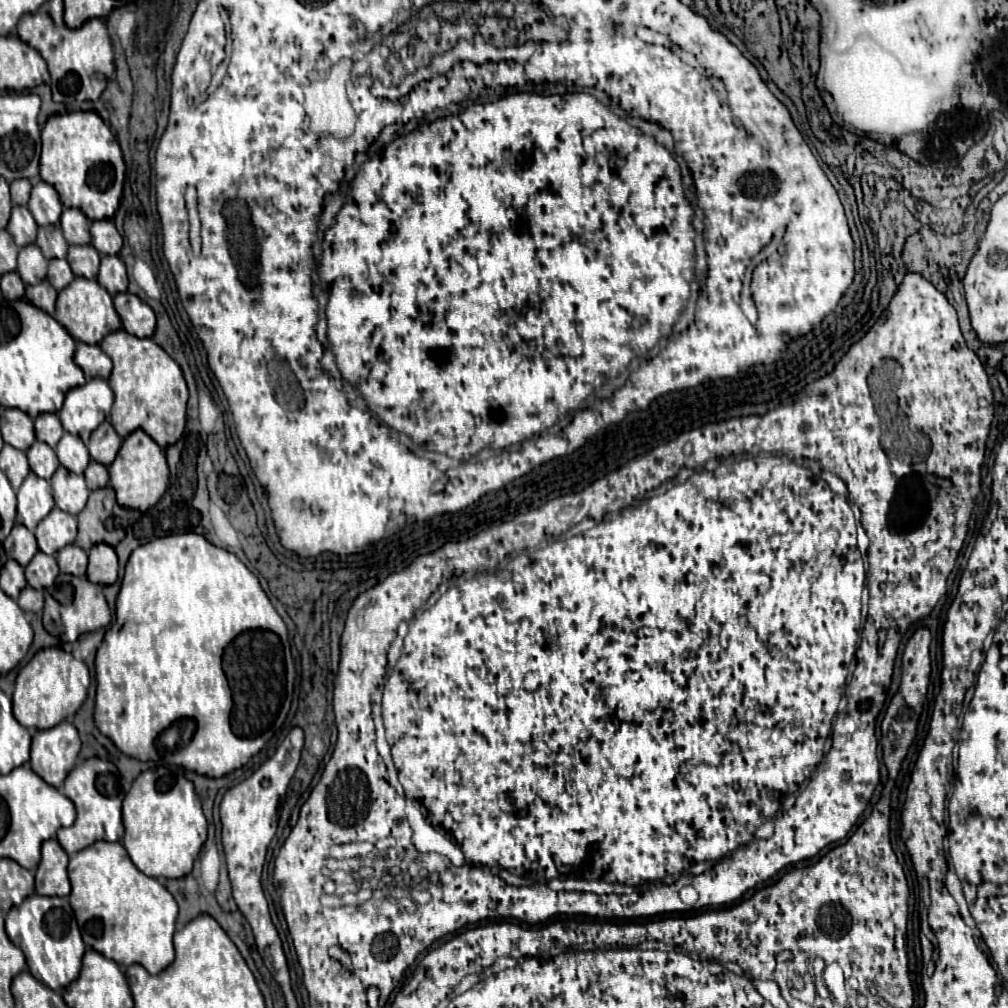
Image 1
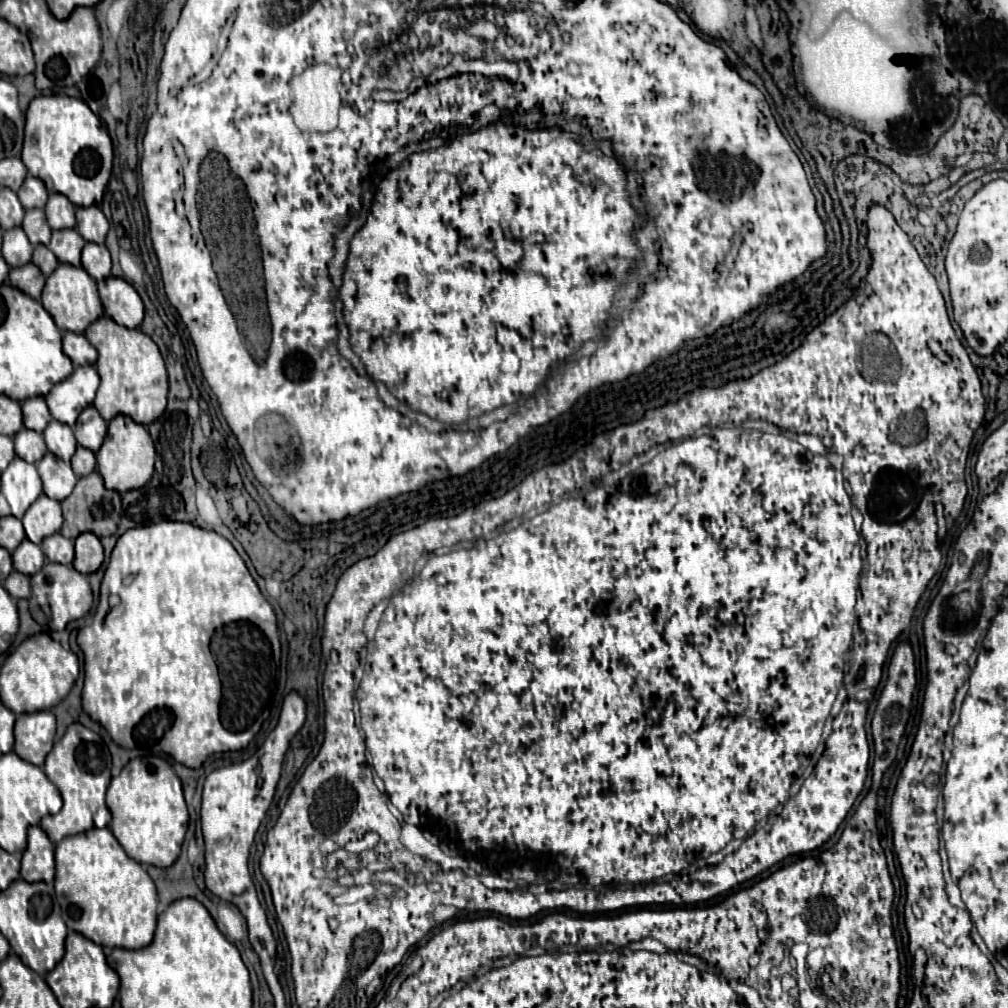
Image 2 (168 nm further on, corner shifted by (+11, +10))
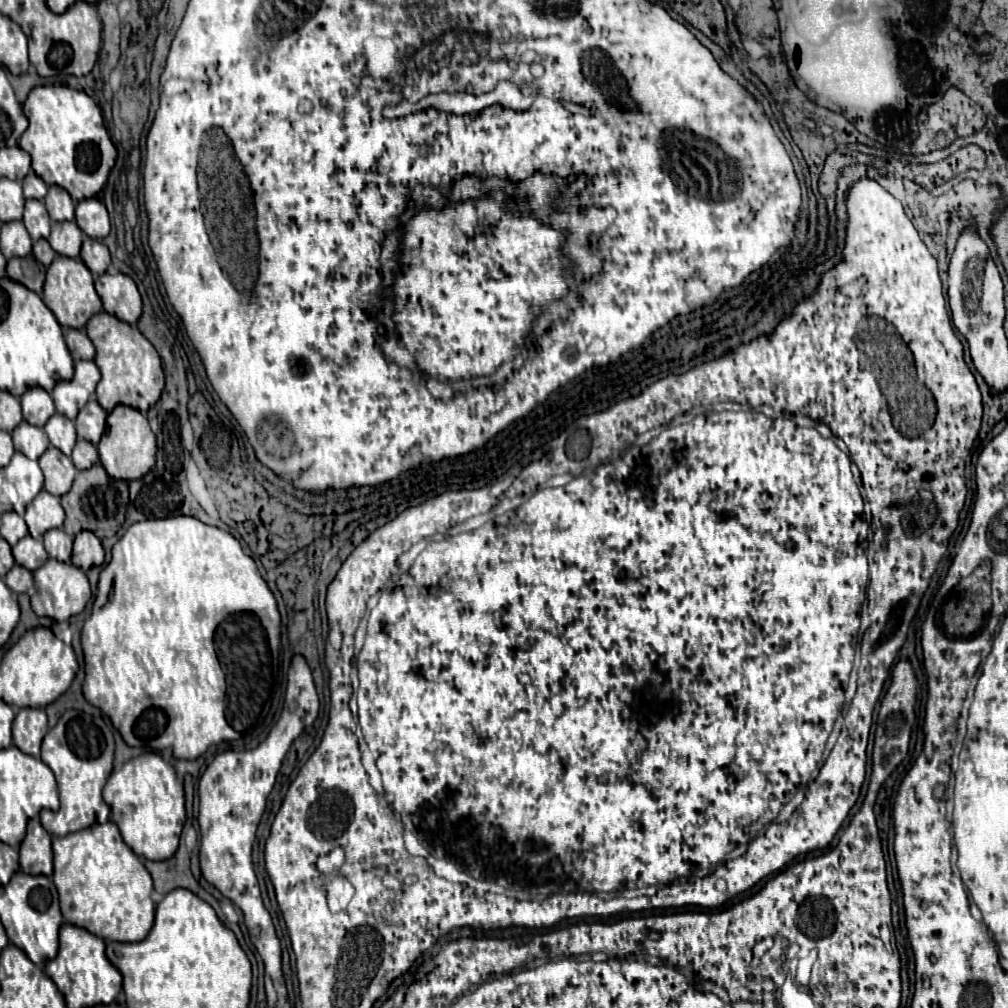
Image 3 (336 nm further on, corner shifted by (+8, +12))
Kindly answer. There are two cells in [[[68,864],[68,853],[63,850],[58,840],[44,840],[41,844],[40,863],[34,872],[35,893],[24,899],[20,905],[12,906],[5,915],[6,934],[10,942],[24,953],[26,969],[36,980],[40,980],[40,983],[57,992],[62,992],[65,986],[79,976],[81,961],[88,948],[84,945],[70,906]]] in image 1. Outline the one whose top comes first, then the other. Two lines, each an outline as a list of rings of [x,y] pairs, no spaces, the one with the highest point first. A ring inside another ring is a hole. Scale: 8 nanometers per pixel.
[[[56,838],[44,840],[41,844],[41,859],[35,870],[35,893],[42,896],[69,897],[71,884],[67,867],[68,853]]]
[[[31,894],[20,905],[12,906],[12,909],[7,912],[5,915],[5,930],[10,942],[24,953],[26,969],[36,980],[40,980],[40,983],[46,984],[52,990],[62,992],[65,986],[68,986],[79,976],[81,961],[88,947],[84,945],[82,935],[80,935],[80,929],[70,906],[69,897]]]

